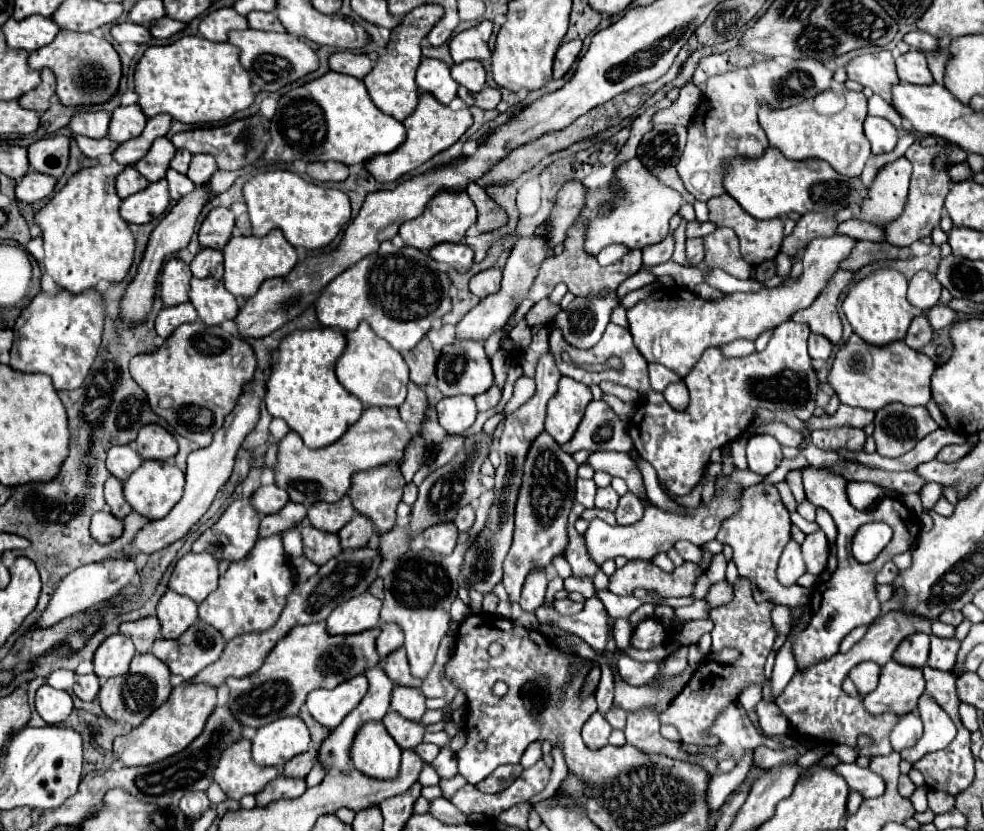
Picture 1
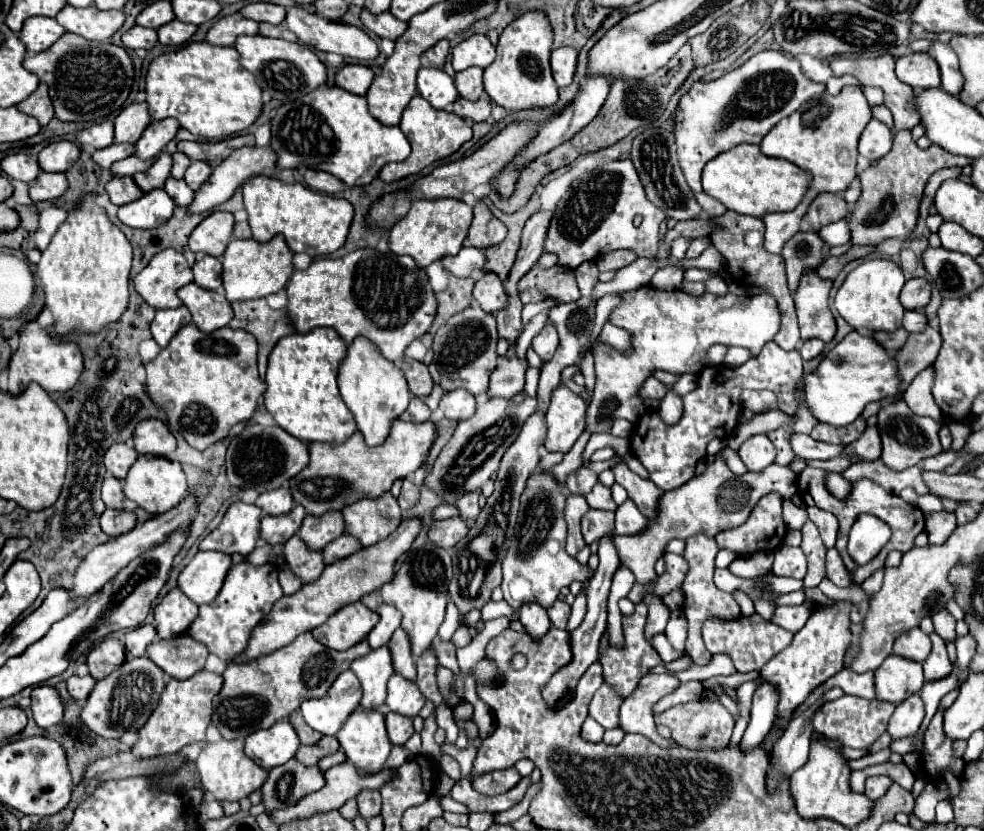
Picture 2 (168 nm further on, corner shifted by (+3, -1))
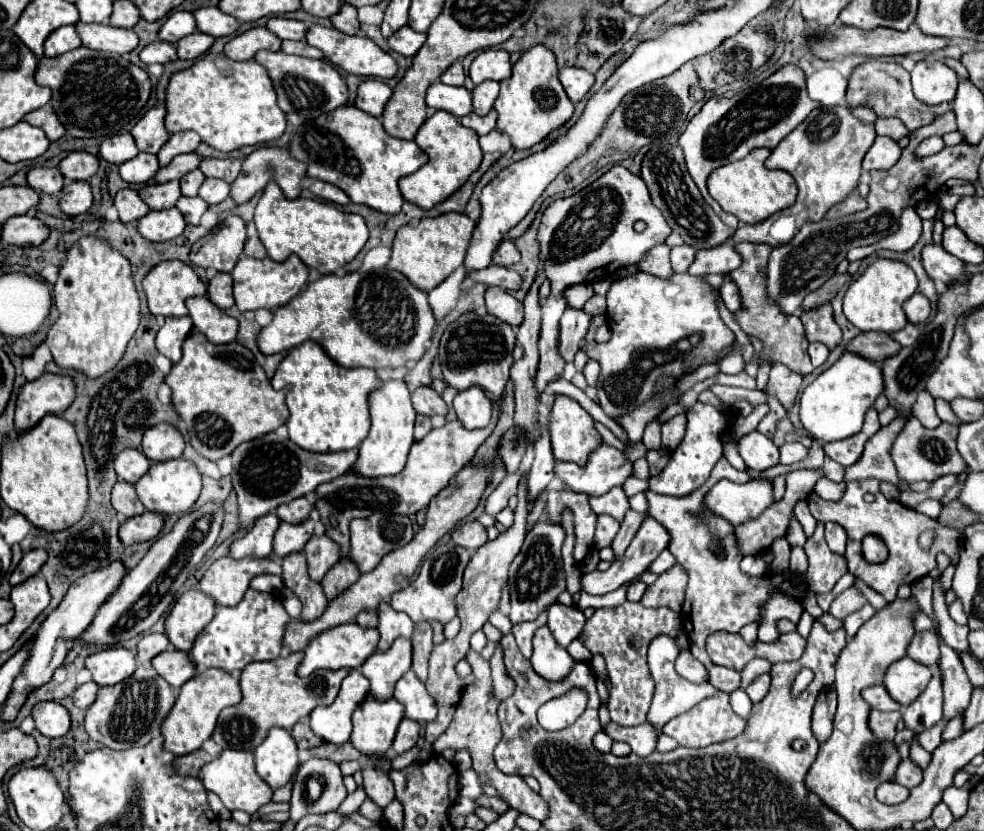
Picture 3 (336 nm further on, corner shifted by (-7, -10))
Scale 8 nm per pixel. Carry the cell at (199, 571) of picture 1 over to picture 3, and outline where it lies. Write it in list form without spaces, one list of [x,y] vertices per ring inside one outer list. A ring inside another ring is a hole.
[[[223,556],[215,560],[205,576],[199,582],[199,588],[213,596],[217,604],[235,606],[241,602],[243,594],[249,588],[249,582],[259,574],[274,574],[282,577],[281,562],[273,562],[271,558],[243,558],[235,560],[231,556]]]

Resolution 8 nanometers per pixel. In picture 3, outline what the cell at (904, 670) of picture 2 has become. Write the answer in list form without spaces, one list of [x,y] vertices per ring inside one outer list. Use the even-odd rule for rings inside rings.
[[[903,656],[901,660],[895,660],[887,672],[885,672],[885,688],[887,692],[901,704],[907,706],[931,680],[931,670],[925,664],[919,664],[911,660],[909,656]]]

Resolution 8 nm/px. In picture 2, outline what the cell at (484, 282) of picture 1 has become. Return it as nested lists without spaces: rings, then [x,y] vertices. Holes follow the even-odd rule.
[[[485,273],[473,287],[473,297],[479,303],[479,307],[487,313],[499,311],[501,307],[505,307],[507,303],[507,295],[505,295],[505,287],[501,283],[501,279],[497,279],[497,275],[493,273]]]

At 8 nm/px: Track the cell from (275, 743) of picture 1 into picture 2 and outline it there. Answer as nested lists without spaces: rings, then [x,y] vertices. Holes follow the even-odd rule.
[[[287,719],[277,721],[269,729],[259,729],[245,739],[245,753],[263,769],[273,769],[295,757],[301,741]]]

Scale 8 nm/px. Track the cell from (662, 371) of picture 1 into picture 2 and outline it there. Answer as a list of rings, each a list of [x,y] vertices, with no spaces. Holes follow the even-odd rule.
[[[681,375],[679,381],[675,385],[671,385],[671,389],[677,395],[687,395],[689,391],[693,391],[693,387],[697,387],[697,377],[695,375]]]

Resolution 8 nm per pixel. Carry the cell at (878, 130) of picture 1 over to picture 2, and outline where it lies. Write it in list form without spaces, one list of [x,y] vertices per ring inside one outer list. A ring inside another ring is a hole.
[[[871,119],[865,127],[865,131],[861,133],[859,153],[863,157],[867,157],[869,161],[877,161],[891,151],[891,139],[893,139],[891,129],[885,123]]]

